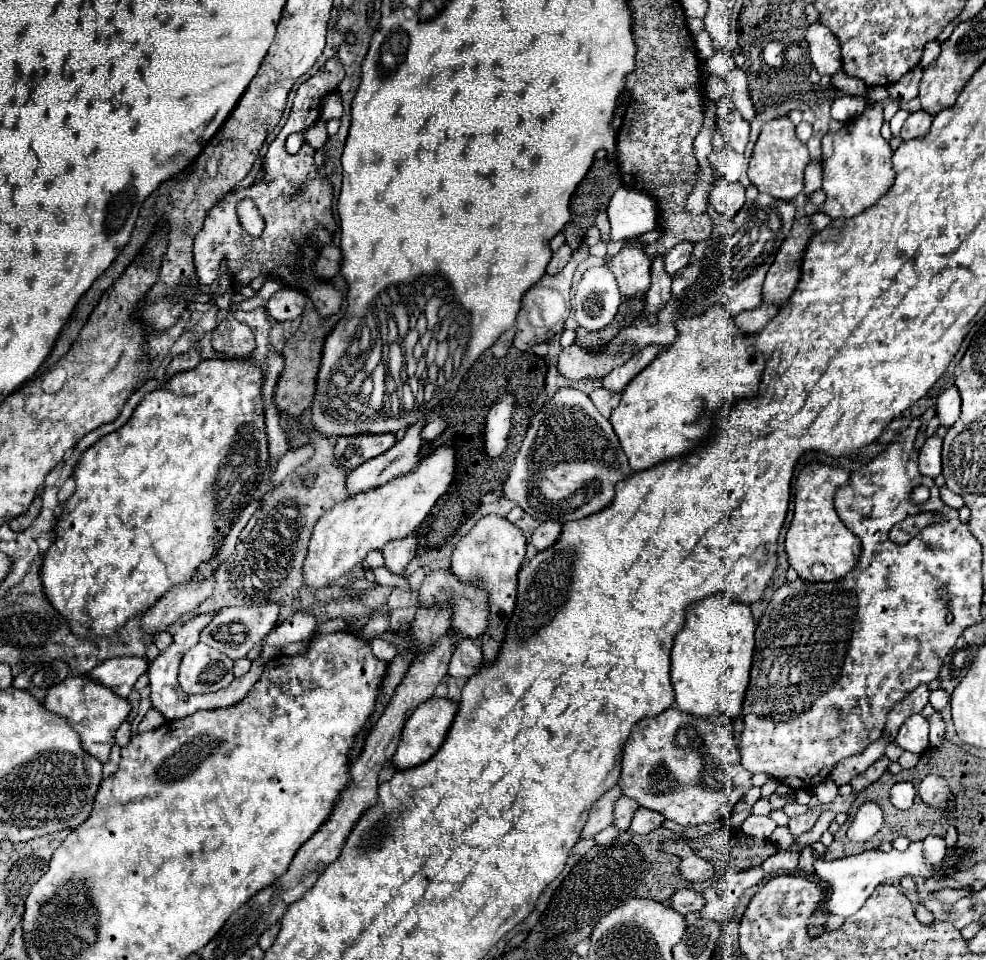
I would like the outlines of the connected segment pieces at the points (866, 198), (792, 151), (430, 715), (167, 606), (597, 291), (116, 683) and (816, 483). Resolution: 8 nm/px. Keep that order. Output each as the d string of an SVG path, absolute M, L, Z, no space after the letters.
M868 104L866 110L846 122L838 132L828 132L822 138L822 190L826 192L824 212L830 218L850 218L878 202L894 182L892 148L880 136L882 104Z
M780 116L762 126L748 164L748 178L758 188L758 192L766 192L774 198L794 200L804 188L804 168L808 162L808 148L796 138L794 124L786 116Z
M430 698L428 702L418 706L414 710L414 714L404 724L398 750L392 758L396 768L398 770L414 768L414 766L420 766L422 762L428 762L438 752L438 746L442 746L442 742L446 740L446 734L450 730L450 722L454 722L456 712L458 712L458 704L448 698Z
M194 574L188 584L170 588L150 610L144 612L142 628L152 634L168 630L170 624L178 622L184 614L198 608L212 594L212 590L214 590L214 574L202 582L198 582Z
M608 264L588 268L574 294L574 314L582 328L602 330L612 322L620 306L618 282Z
M122 656L102 662L102 666L96 666L88 676L126 698L136 680L148 672L148 666L150 660L146 656Z
M820 462L806 464L796 482L796 510L794 520L786 532L788 564L798 572L802 580L838 580L846 576L858 562L860 538L852 534L834 510L834 494L846 484L850 474L844 468L824 466Z

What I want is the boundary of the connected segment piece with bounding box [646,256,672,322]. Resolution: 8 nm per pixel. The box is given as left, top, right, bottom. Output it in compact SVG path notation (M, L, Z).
M658 256L652 260L652 286L646 292L646 314L654 322L656 312L670 300L670 282L672 276L664 270L664 258Z

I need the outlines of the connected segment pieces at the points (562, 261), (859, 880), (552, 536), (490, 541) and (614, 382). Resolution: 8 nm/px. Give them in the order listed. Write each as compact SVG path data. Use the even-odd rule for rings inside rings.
M564 244L558 252L554 252L552 254L552 260L550 260L550 264L548 264L548 274L558 274L566 264L568 264L568 260L570 260L570 256L572 256L572 248L568 246L568 244Z
M914 840L910 842L908 850L898 852L898 850L890 850L890 852L882 852L882 850L866 850L862 854L856 856L846 856L840 860L822 860L818 858L814 862L814 870L818 874L818 878L828 884L828 896L824 900L824 910L842 918L852 916L856 910L860 910L860 906L868 900L868 896L874 892L874 888L878 884L894 884L904 876L922 876L922 878L952 878L954 872L958 872L958 862L964 858L966 848L958 848L956 844L946 848L946 856L942 860L942 864L930 866L924 860L924 846L922 840Z
M544 522L542 526L538 526L532 534L532 544L536 546L536 550L546 550L548 546L552 546L562 532L562 524L560 522Z
M488 514L480 518L474 528L458 542L458 546L452 552L452 564L450 570L458 576L458 580L466 582L474 576L480 576L484 582L480 588L484 588L490 594L490 630L482 636L482 652L490 662L496 662L498 650L502 646L502 638L508 626L508 618L514 612L516 604L516 586L518 586L518 570L522 566L522 560L526 556L526 538L512 522L508 522L504 516Z
M650 346L650 348L644 348L642 352L638 352L636 356L632 356L626 364L622 364L620 368L614 368L604 380L602 380L602 386L610 392L622 392L624 386L640 372L644 370L654 358L656 354L662 350L662 346Z

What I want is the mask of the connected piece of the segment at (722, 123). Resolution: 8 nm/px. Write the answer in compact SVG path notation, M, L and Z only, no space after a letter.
M722 96L720 100L716 100L716 130L720 134L724 134L728 146L736 152L744 152L746 144L748 144L748 132L750 126L748 122L740 116L740 112L736 110L734 102L730 96Z

